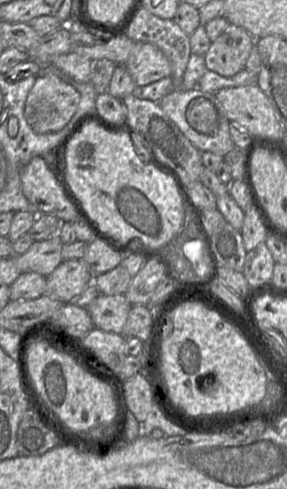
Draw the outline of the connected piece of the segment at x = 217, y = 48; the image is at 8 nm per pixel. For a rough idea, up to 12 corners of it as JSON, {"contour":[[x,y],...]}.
{"contour":[[229,23],[204,55],[207,71],[244,69],[255,39]]}

